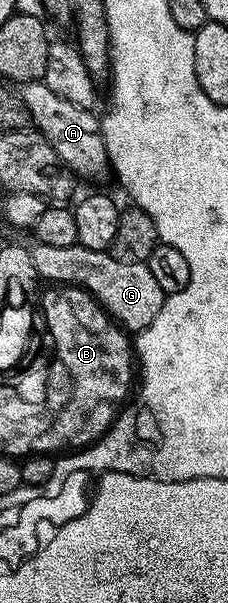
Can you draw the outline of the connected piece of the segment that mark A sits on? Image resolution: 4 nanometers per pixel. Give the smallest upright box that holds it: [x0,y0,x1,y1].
[19,81,110,179]

